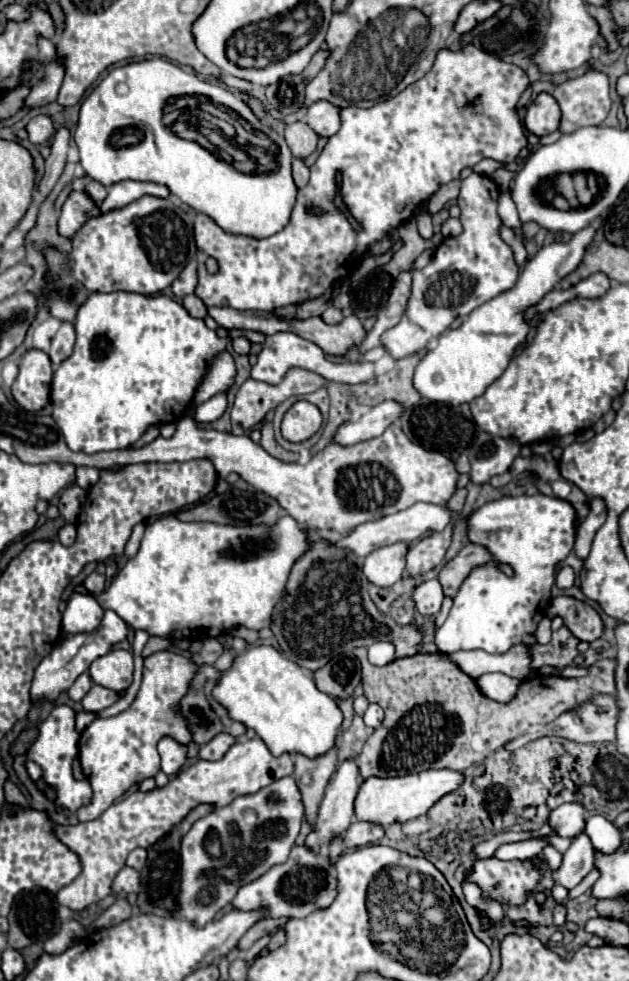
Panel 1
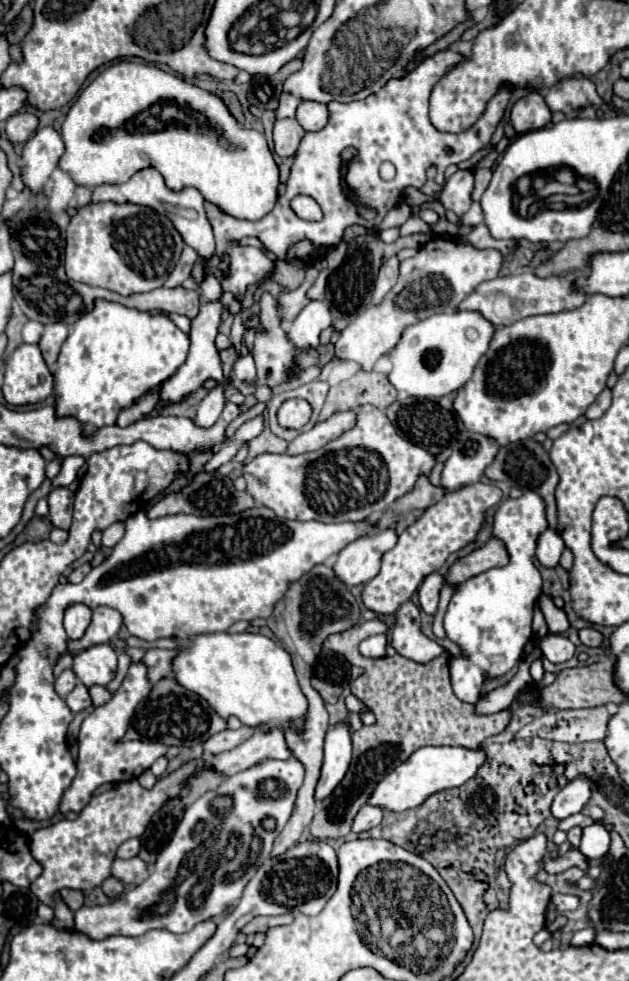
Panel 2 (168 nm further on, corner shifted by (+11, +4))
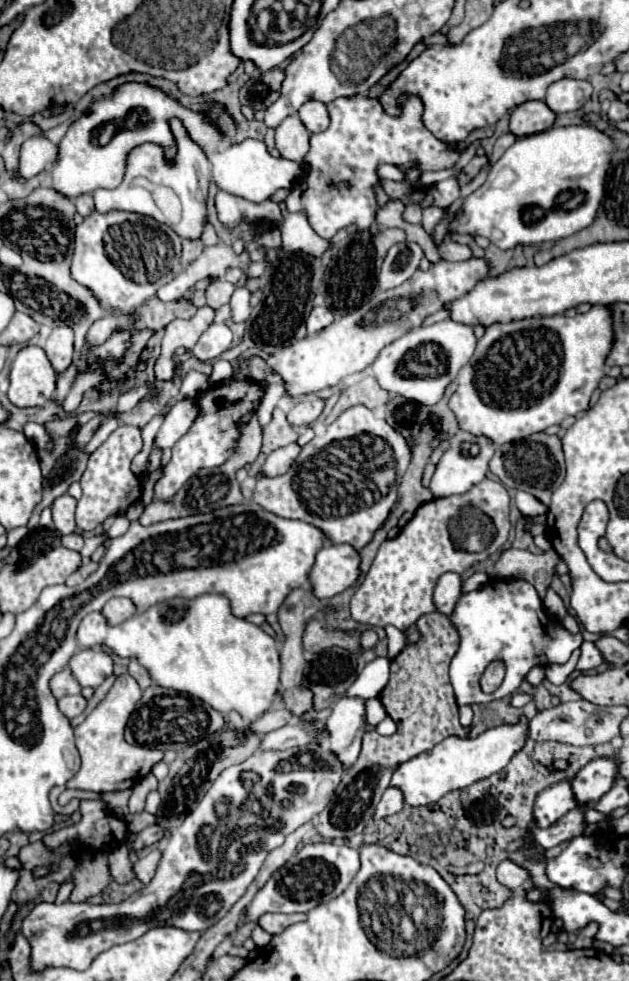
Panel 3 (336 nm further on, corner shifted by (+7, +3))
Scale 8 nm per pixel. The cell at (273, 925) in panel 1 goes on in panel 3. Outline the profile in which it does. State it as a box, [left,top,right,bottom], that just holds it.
[259,913,307,935]

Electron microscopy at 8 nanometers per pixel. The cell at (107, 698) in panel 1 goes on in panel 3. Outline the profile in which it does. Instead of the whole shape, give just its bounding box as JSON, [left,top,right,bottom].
[59,695,87,719]

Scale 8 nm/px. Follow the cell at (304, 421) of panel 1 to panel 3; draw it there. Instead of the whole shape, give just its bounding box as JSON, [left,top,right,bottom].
[287,397,325,427]

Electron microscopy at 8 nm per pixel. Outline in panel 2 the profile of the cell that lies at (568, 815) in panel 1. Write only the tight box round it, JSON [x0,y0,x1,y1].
[551,776,591,818]

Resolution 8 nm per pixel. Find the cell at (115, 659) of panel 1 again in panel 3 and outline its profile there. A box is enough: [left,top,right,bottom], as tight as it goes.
[69,649,113,687]

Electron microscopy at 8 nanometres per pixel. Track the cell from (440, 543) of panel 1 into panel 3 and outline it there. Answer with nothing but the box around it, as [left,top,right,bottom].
[351,479,509,631]

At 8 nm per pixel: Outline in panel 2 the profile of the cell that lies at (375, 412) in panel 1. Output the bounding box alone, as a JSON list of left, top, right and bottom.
[287,412,355,454]

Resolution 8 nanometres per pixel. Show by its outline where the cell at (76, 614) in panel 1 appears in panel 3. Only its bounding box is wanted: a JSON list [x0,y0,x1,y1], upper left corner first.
[77,593,279,721]

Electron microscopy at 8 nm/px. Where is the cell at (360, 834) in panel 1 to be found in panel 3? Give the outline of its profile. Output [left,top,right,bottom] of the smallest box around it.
[375,787,405,819]

